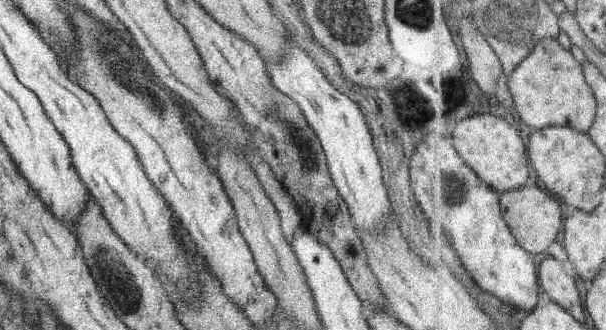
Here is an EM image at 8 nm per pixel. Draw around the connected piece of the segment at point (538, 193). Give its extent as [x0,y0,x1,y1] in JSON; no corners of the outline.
[503,187,565,254]

